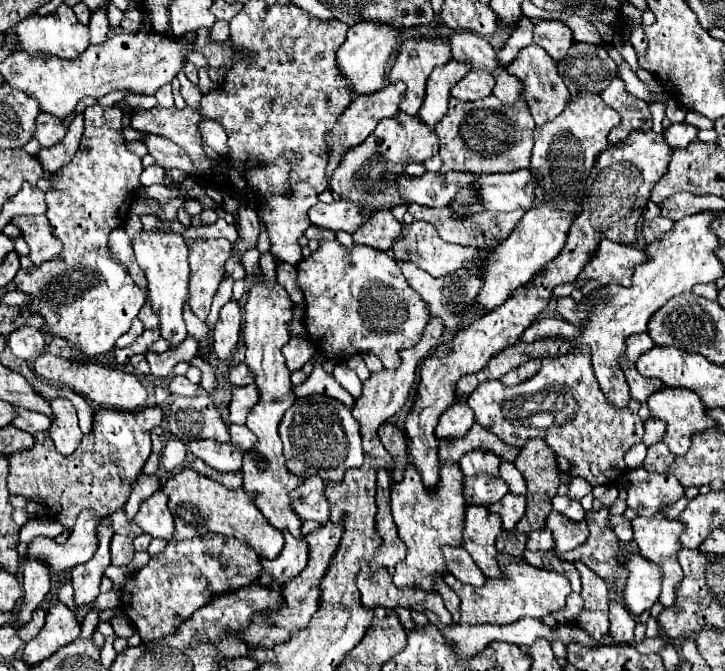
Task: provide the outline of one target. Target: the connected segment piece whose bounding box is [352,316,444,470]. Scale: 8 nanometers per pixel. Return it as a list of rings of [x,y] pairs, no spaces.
[[[430,316],[430,322],[426,324],[424,328],[424,336],[422,340],[410,348],[410,350],[404,350],[400,356],[402,356],[402,364],[398,366],[398,370],[386,370],[382,368],[380,372],[372,372],[370,378],[364,382],[362,386],[362,396],[356,400],[354,408],[352,408],[352,416],[360,422],[360,432],[362,432],[362,440],[364,440],[364,452],[374,456],[374,458],[382,458],[384,460],[384,466],[386,470],[392,470],[392,456],[386,452],[386,448],[382,446],[380,438],[378,438],[378,428],[388,420],[392,418],[396,412],[402,410],[408,394],[410,394],[410,388],[414,386],[416,382],[416,366],[430,354],[430,350],[434,346],[438,346],[440,342],[440,336],[444,334],[444,324],[442,324],[442,318],[434,318]]]

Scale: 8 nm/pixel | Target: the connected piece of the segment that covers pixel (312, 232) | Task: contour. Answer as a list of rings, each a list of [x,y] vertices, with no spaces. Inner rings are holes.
[[[310,226],[310,230],[306,230],[306,238],[316,238],[316,240],[336,240],[336,234],[326,230],[326,228],[318,228],[318,226]]]

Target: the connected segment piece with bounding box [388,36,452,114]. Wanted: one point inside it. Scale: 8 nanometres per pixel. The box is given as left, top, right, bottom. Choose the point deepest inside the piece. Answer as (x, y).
(417, 57)

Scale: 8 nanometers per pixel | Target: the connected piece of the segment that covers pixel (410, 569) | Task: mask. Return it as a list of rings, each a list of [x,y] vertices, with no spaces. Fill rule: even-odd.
[[[408,450],[408,466],[404,470],[404,478],[402,482],[390,486],[394,522],[398,526],[402,542],[408,546],[406,560],[400,562],[394,570],[394,584],[398,588],[416,586],[428,592],[434,590],[434,572],[446,572],[440,546],[462,546],[462,520],[466,508],[466,500],[462,496],[462,482],[464,474],[460,466],[456,462],[444,462],[440,464],[438,486],[434,490],[426,490]]]

